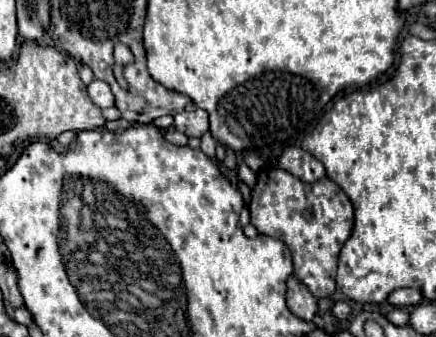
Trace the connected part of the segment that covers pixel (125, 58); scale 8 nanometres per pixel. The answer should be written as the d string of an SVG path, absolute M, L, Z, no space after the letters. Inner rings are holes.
M115 43L113 55L115 61L113 67L114 75L117 81L119 81L119 84L125 84L125 79L123 79L123 68L133 61L133 53L131 53L131 49L129 49L125 43Z

